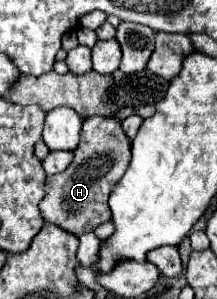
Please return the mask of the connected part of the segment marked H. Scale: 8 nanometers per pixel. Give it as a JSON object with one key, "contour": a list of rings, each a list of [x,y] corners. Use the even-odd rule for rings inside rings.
{"contour":[[[106,116],[86,118],[72,164],[64,172],[46,178],[46,196],[40,202],[42,218],[68,232],[74,232],[76,236],[82,232],[92,232],[98,224],[110,220],[110,188],[114,188],[116,180],[124,176],[128,162],[130,140],[122,130],[120,120]]]}

